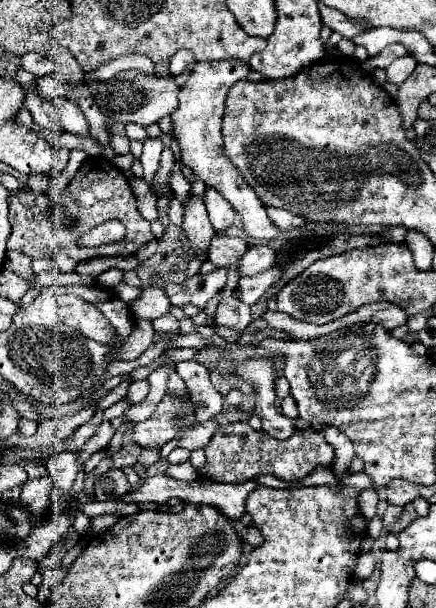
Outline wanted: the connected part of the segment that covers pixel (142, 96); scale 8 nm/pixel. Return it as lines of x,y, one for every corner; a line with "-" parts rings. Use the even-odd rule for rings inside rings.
126,70
126,72
118,72
108,82
100,82
94,102
100,108
100,112
112,118
114,122
122,122
122,124
134,122
146,128
176,110
178,92
180,86
176,84
174,76
158,76
158,74
146,74
142,70

